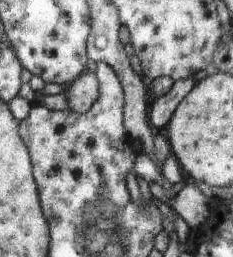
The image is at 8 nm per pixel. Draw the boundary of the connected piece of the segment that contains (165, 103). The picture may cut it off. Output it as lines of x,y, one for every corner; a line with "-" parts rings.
193,76
183,78
173,83
168,94
156,97
150,108
149,122
157,130
164,131
176,107
195,84

